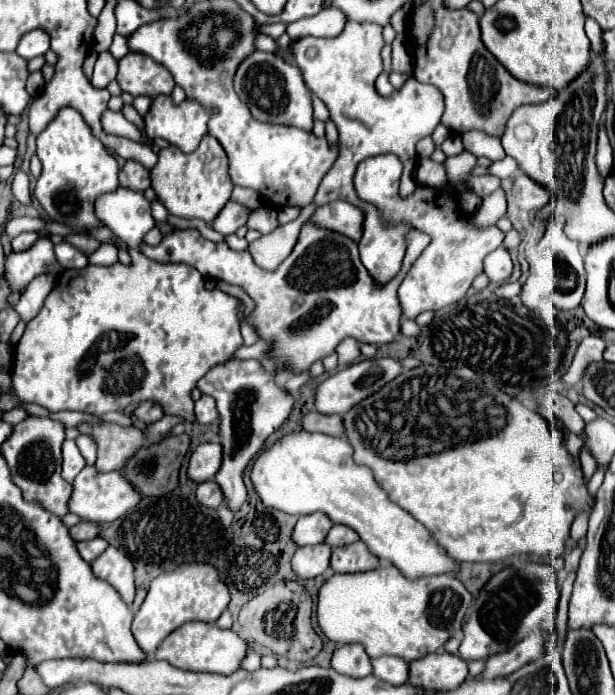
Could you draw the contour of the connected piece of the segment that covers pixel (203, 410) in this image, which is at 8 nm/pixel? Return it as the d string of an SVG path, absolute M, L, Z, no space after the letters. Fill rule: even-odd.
M202 395L198 401L196 401L196 407L194 407L194 415L196 415L196 423L198 425L210 425L218 419L218 411L216 411L216 403L212 397L208 395Z

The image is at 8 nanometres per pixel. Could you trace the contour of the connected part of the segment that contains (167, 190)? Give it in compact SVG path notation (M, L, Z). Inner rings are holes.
M204 135L192 153L184 153L176 145L162 149L158 153L158 163L150 169L150 179L160 203L168 209L170 215L182 219L202 219L206 223L212 223L232 193L228 157L224 155L218 139L212 135Z

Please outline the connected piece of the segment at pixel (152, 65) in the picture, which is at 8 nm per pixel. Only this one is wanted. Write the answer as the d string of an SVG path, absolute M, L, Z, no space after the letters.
M128 53L120 61L118 69L118 85L122 91L130 93L132 97L148 95L156 99L158 95L170 95L174 89L174 79L170 71L158 65L152 57L140 53Z

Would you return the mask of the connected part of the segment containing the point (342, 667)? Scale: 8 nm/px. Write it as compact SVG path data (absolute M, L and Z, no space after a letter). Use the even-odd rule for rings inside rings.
M338 645L332 655L332 669L348 677L366 677L372 673L370 657L366 655L364 647L356 645Z

